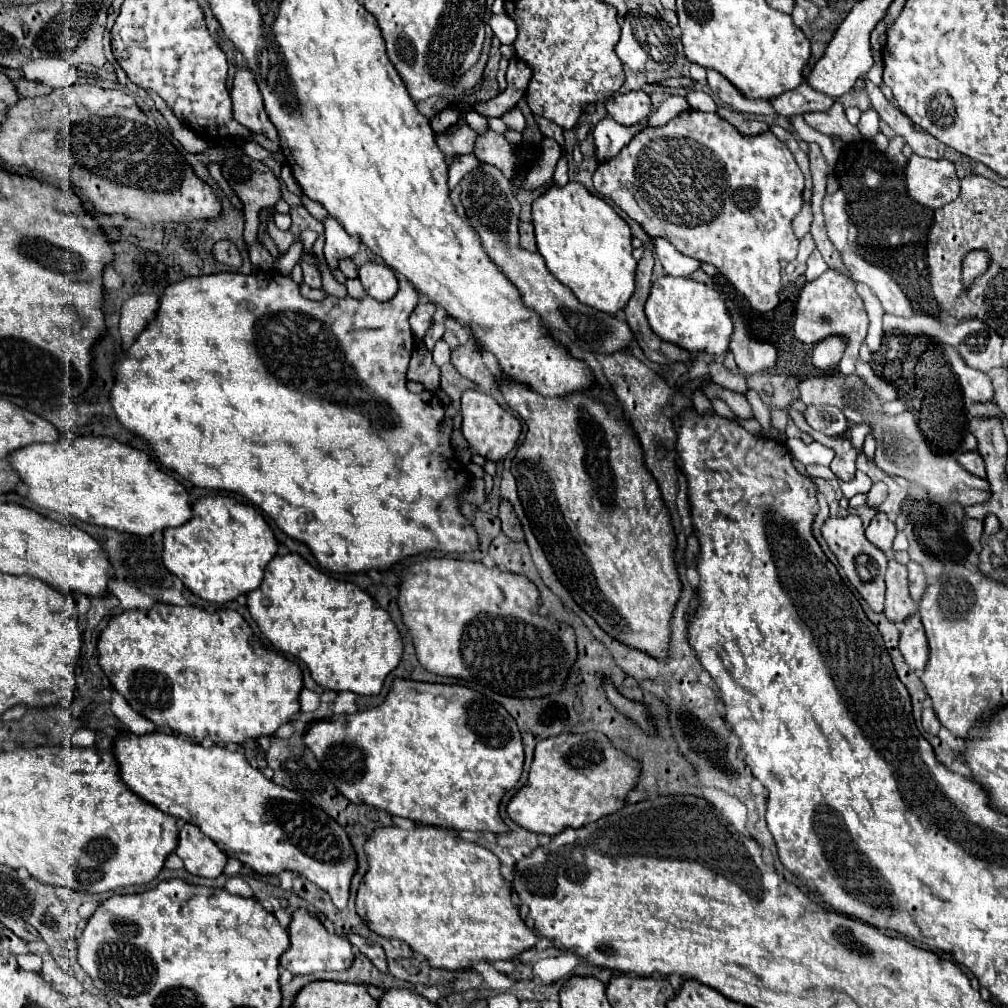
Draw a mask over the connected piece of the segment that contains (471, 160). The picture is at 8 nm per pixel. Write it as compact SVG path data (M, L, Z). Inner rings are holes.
M474 154L460 155L450 165L448 170L448 187L450 191L454 190L461 178L475 169L477 169L483 162L478 160Z

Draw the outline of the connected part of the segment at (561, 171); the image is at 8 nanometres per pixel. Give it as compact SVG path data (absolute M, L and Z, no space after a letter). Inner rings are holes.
M563 154L561 160L557 162L557 168L555 168L555 174L553 174L553 180L555 184L567 184L567 156Z

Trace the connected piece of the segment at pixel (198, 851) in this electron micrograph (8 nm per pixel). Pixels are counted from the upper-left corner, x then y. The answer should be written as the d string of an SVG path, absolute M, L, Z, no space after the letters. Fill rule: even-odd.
M189 822L179 830L175 854L191 874L205 878L217 878L227 864L227 856L217 848L217 844Z

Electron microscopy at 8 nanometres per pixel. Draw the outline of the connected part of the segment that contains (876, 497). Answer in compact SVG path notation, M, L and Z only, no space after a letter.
M875 482L873 488L867 494L867 504L869 506L879 506L887 498L887 492L889 492L889 488L887 488L885 482Z

